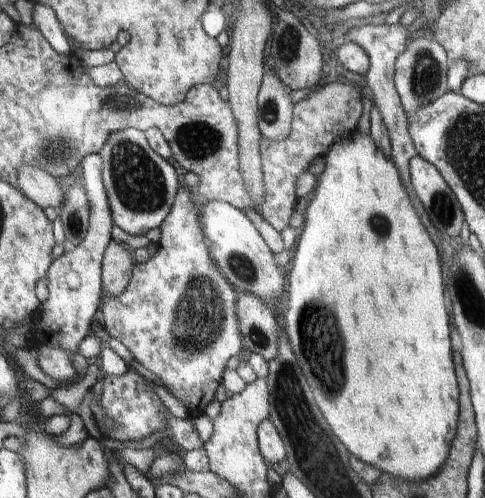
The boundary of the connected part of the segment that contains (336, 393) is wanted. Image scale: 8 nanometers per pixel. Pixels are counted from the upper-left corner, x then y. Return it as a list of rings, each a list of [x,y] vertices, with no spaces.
[[[351,132],[347,138],[337,138],[329,150],[321,156],[325,160],[323,172],[317,176],[315,190],[309,196],[309,204],[305,208],[305,222],[301,228],[301,236],[297,238],[295,254],[291,258],[291,270],[287,276],[287,310],[283,314],[283,330],[293,350],[301,374],[307,380],[307,386],[313,394],[315,406],[321,412],[325,424],[331,434],[339,440],[339,444],[347,450],[349,456],[359,462],[381,470],[381,474],[395,476],[403,482],[423,482],[433,478],[443,468],[443,460],[449,454],[451,442],[457,430],[457,414],[459,414],[459,386],[453,372],[453,352],[449,338],[449,316],[443,302],[443,280],[441,280],[441,260],[439,250],[429,240],[425,228],[421,226],[415,210],[411,208],[409,196],[399,180],[399,174],[391,160],[387,160],[371,142],[371,136]]]

